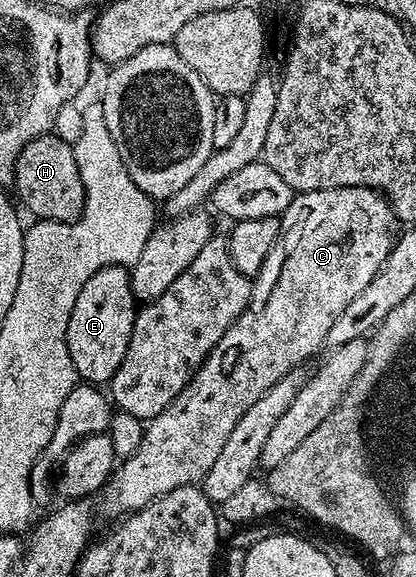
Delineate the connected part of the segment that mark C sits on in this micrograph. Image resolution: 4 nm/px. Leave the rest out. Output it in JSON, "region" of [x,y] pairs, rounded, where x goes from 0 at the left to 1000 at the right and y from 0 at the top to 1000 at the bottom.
{"region":[[[813,324],[810,328],[757,328],[743,334],[714,333],[704,340],[697,359],[688,359],[688,366],[673,371],[668,381],[673,406],[663,409],[659,428],[649,428],[649,438],[639,442],[630,463],[615,471],[606,487],[606,516],[596,522],[594,536],[582,539],[577,551],[548,568],[543,577],[534,581],[534,588],[524,588],[524,594],[510,603],[498,622],[474,636],[471,646],[452,659],[452,669],[416,692],[409,705],[399,705],[399,712],[389,712],[377,723],[363,724],[349,735],[341,768],[322,782],[322,789],[296,794],[281,804],[279,811],[269,815],[267,827],[240,849],[236,856],[240,882],[255,894],[279,896],[276,899],[296,898],[305,891],[327,889],[341,879],[351,879],[375,861],[399,858],[428,844],[488,835],[495,816],[505,816],[505,809],[514,809],[524,789],[534,783],[534,773],[543,769],[543,759],[553,756],[553,747],[563,747],[572,726],[582,726],[582,719],[591,719],[591,712],[601,712],[601,705],[611,705],[611,698],[620,698],[620,692],[630,692],[635,679],[649,671],[659,671],[659,664],[668,664],[668,657],[678,657],[678,650],[728,634],[733,631],[728,626],[738,619],[750,619],[769,603],[781,603],[788,575],[803,567],[803,553],[813,553],[813,546],[822,546],[822,539],[832,539],[832,532],[841,532],[841,525],[856,522],[861,511],[870,511],[870,504],[880,504],[889,484],[899,484],[904,471],[923,461],[923,451],[938,442],[957,409],[952,369],[933,354],[930,341],[901,328],[882,328],[880,324]]]}

